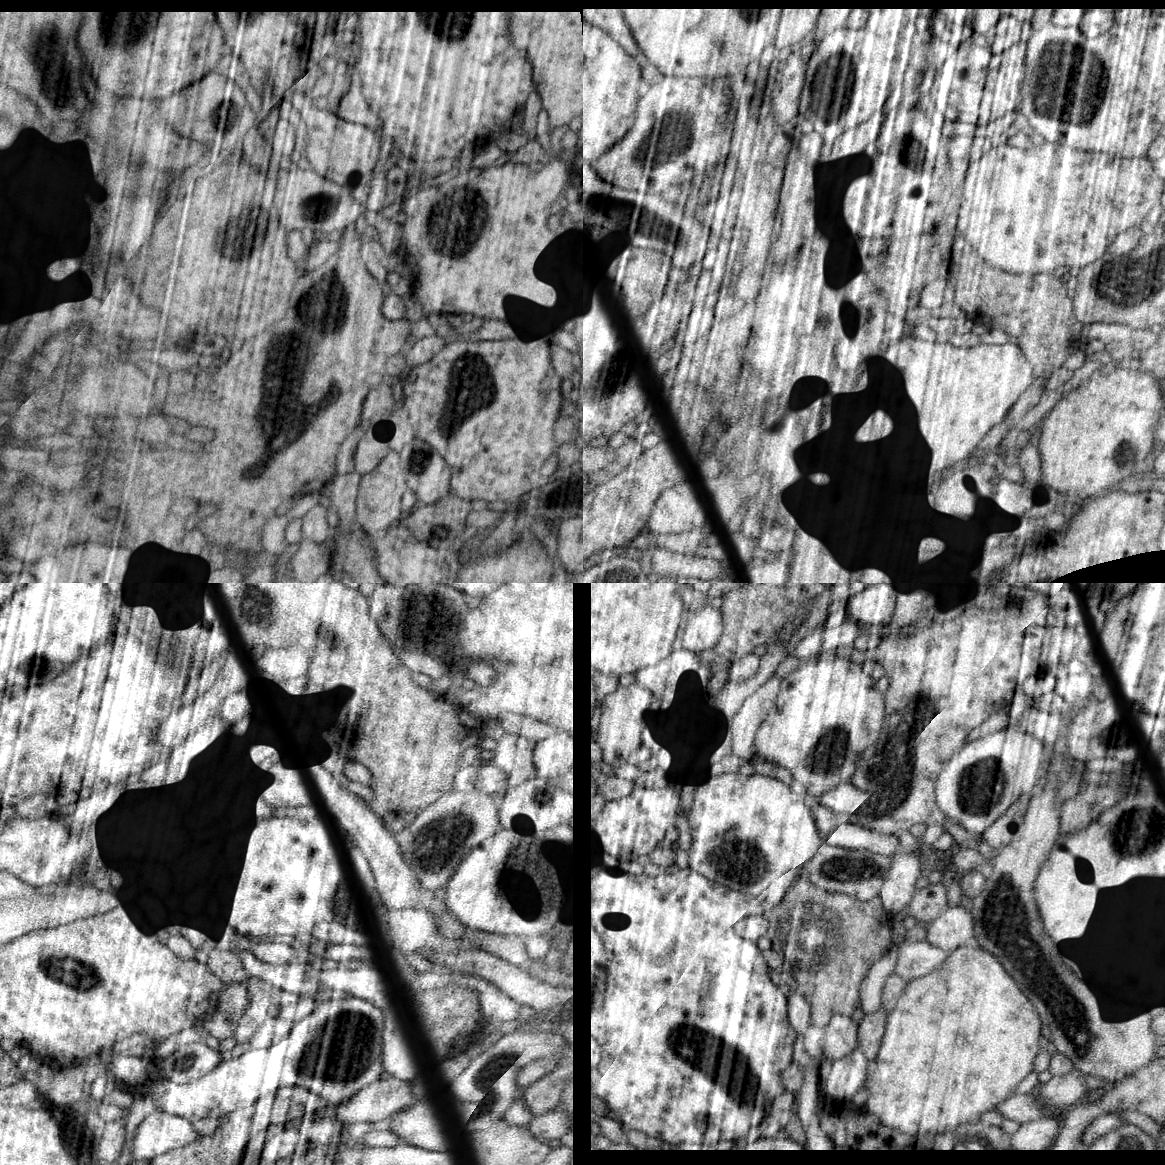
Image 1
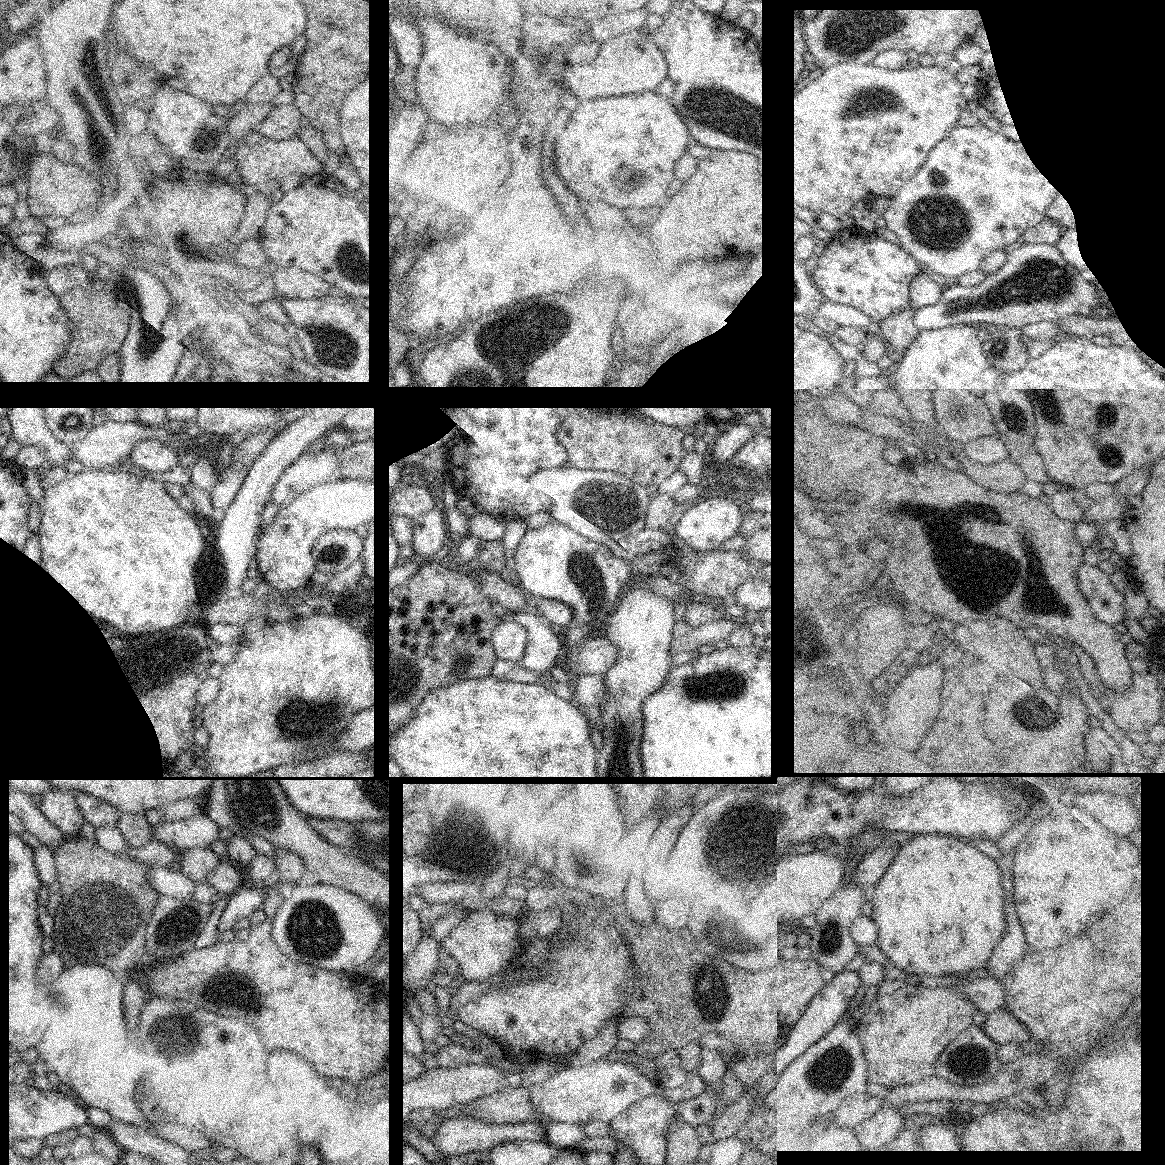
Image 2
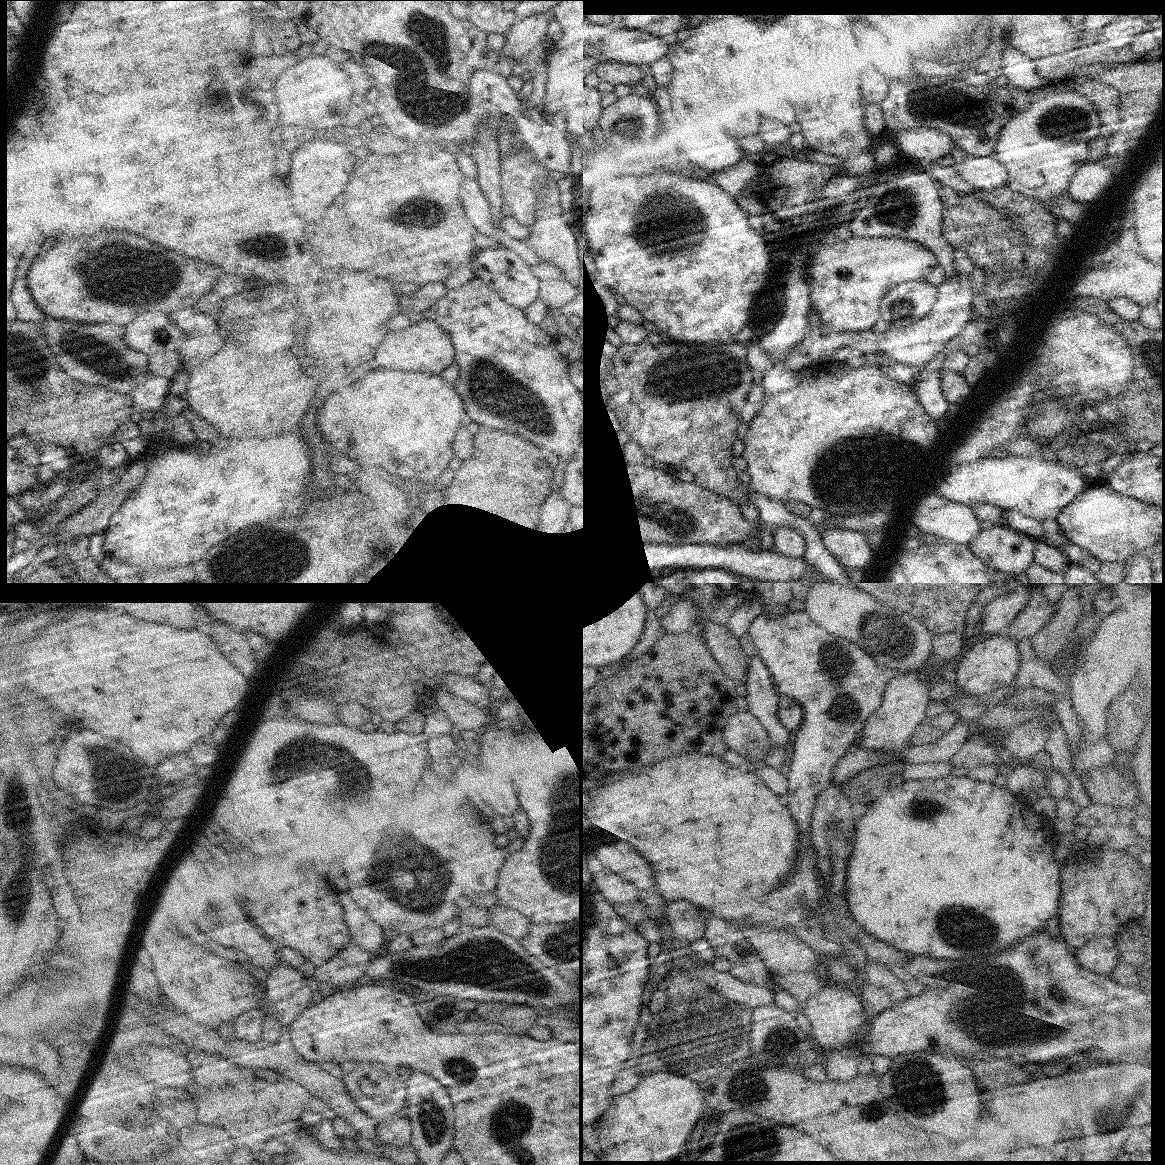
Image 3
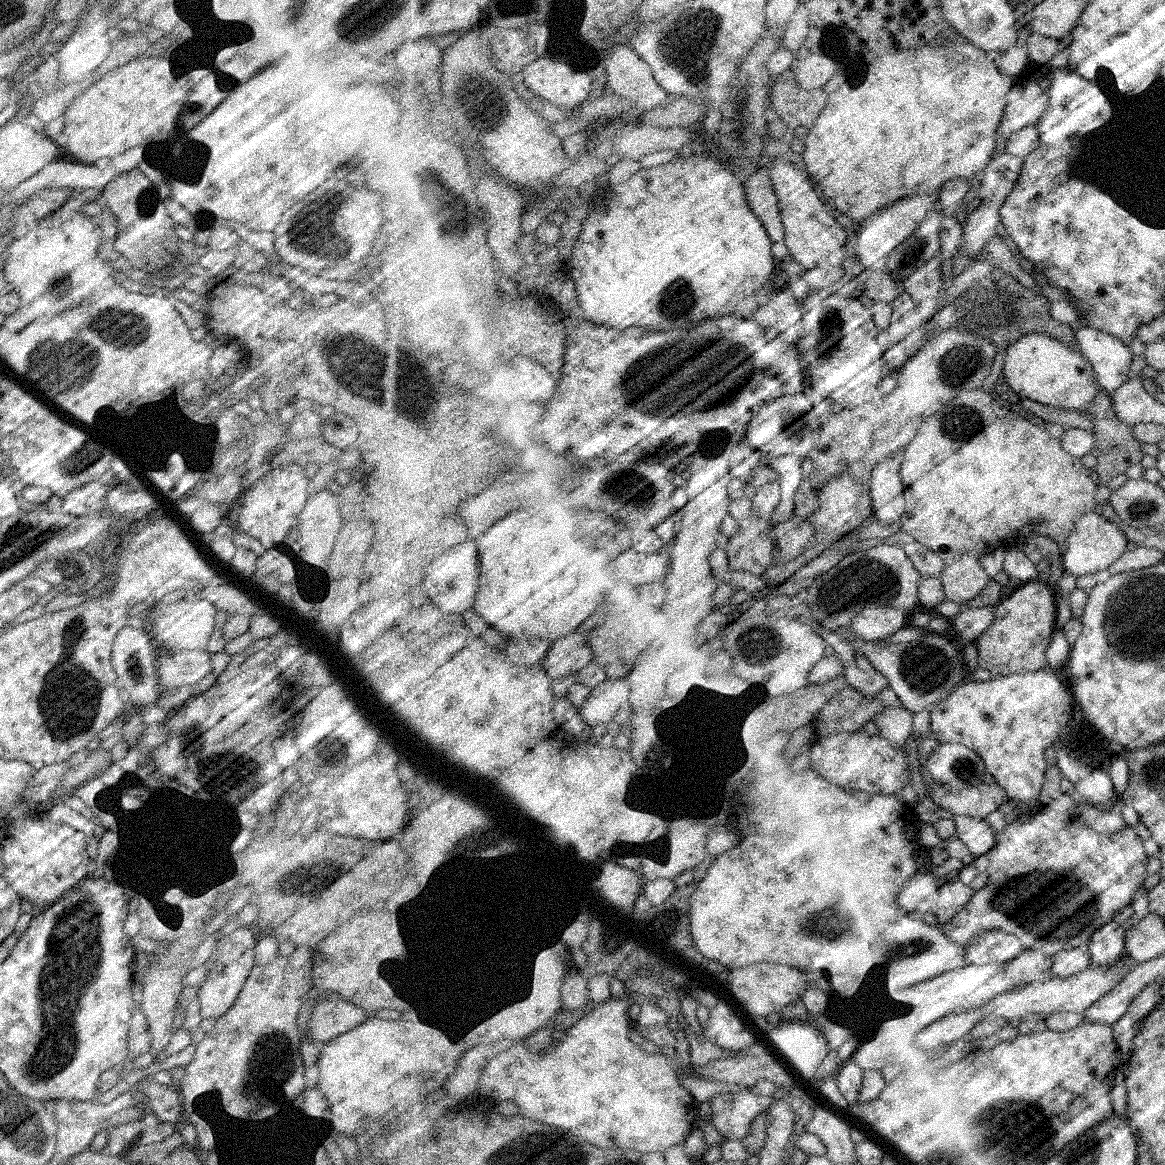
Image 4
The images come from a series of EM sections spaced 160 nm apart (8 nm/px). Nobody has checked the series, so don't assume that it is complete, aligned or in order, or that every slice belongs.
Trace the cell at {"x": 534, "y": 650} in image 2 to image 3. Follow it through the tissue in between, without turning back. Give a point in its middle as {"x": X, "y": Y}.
{"x": 762, "y": 699}

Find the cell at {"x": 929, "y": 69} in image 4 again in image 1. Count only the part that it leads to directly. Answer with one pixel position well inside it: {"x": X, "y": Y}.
{"x": 961, "y": 1038}

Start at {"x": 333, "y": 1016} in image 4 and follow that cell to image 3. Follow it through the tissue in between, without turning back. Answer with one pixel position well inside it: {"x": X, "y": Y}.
{"x": 427, "y": 347}

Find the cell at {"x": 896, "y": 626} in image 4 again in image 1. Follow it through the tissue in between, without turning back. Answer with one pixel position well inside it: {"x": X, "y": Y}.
{"x": 874, "y": 604}

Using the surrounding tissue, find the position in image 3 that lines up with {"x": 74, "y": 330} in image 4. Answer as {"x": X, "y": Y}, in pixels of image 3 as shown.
{"x": 317, "y": 764}

